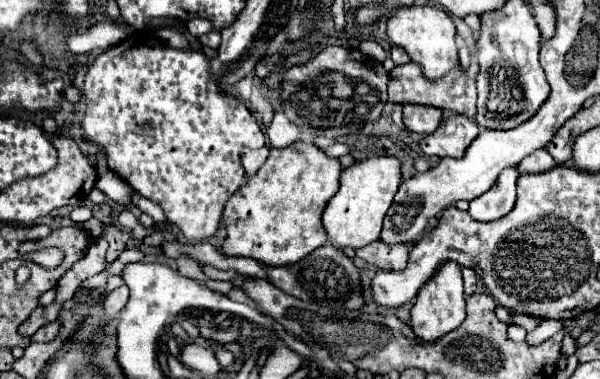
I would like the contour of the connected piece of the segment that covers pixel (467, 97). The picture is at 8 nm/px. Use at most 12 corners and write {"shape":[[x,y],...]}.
{"shape":[[417,64],[389,72],[389,102],[477,116],[475,80],[461,68],[431,82]]}

